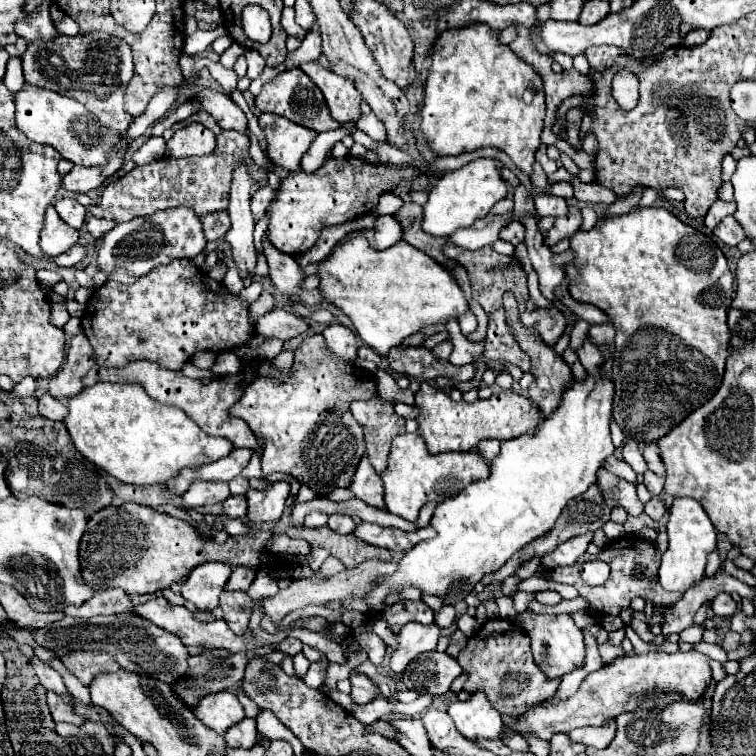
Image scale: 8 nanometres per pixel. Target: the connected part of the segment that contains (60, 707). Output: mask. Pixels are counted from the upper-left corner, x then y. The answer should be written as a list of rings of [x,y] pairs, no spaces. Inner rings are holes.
[[[48,691],[48,707],[50,707],[50,713],[52,713],[52,719],[58,723],[58,721],[64,721],[64,723],[74,723],[74,725],[82,725],[86,719],[80,719],[80,715],[76,715],[72,711],[72,707],[68,703],[64,703],[60,699],[60,695],[56,695],[54,691]]]

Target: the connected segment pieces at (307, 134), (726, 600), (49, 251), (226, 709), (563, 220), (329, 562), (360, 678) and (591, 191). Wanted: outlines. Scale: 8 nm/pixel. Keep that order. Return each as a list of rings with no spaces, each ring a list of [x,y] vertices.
[[[270,113],[260,115],[260,129],[266,137],[266,153],[270,161],[288,171],[296,171],[300,167],[302,155],[316,137],[316,131]]]
[[[720,593],[714,601],[712,601],[712,611],[718,617],[732,617],[738,611],[738,603],[730,597],[730,593]]]
[[[50,205],[44,213],[44,229],[40,233],[40,249],[48,257],[58,257],[78,241],[78,231],[68,227]]]
[[[220,691],[214,695],[206,695],[198,703],[194,715],[206,727],[210,727],[218,735],[222,735],[230,725],[240,723],[244,719],[244,709],[232,691]]]
[[[578,207],[568,209],[568,215],[566,217],[558,217],[554,221],[554,227],[544,233],[544,243],[546,245],[556,245],[558,241],[562,241],[562,239],[570,237],[574,231],[578,231],[580,225],[582,225],[580,209]]]
[[[328,557],[328,559],[322,563],[322,567],[320,567],[320,571],[318,571],[318,573],[326,575],[326,577],[334,577],[334,575],[336,575],[336,573],[340,573],[340,571],[344,571],[342,563],[340,563],[338,559],[334,559],[334,557]]]
[[[350,673],[350,683],[352,683],[352,693],[350,697],[358,703],[358,705],[364,705],[364,703],[370,703],[378,697],[378,689],[374,685],[374,681],[370,681],[364,673]]]
[[[578,177],[572,179],[572,185],[574,185],[574,197],[578,201],[584,201],[584,203],[604,203],[604,205],[610,205],[616,201],[616,193],[600,183],[582,183]]]

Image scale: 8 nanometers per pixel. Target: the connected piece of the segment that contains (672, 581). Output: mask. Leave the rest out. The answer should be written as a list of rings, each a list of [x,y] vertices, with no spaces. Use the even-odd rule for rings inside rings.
[[[676,497],[670,509],[668,537],[670,537],[670,545],[662,555],[662,565],[658,569],[660,585],[672,593],[686,593],[692,585],[696,585],[704,577],[708,555],[716,549],[716,529],[710,517],[706,515],[704,507],[700,507],[696,499]]]

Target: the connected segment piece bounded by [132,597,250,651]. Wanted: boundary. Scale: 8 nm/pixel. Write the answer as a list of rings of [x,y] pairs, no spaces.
[[[158,597],[154,601],[148,601],[144,605],[134,605],[132,609],[134,615],[140,615],[142,619],[178,635],[182,639],[182,643],[186,647],[224,647],[228,651],[244,651],[246,647],[250,647],[250,643],[246,643],[246,639],[238,637],[236,633],[230,631],[230,627],[226,625],[224,619],[216,619],[216,621],[198,621],[186,607],[176,607],[176,605],[170,605],[164,597]]]

